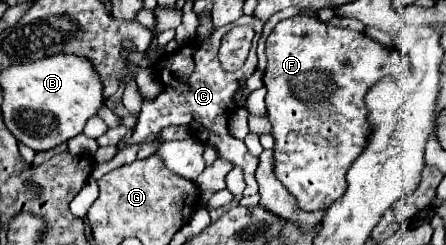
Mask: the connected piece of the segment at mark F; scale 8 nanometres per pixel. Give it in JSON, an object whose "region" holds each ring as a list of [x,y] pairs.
{"region":[[[294,16],[294,18],[278,22],[276,28],[272,30],[272,34],[266,40],[266,54],[268,54],[268,66],[264,70],[264,86],[268,90],[266,110],[268,110],[268,120],[272,124],[272,136],[274,136],[274,176],[280,178],[280,182],[296,198],[296,202],[302,210],[326,210],[332,202],[336,202],[340,196],[344,196],[344,192],[346,192],[346,172],[354,164],[354,160],[364,152],[364,148],[368,146],[370,122],[368,122],[368,110],[366,110],[366,104],[364,104],[364,96],[368,94],[368,90],[380,78],[384,78],[384,76],[402,76],[404,72],[408,72],[408,56],[400,56],[400,52],[396,52],[396,46],[390,46],[390,48],[382,46],[376,40],[372,40],[370,36],[366,36],[364,32],[334,28],[334,26],[328,26],[328,24],[320,22],[314,16]]]}

